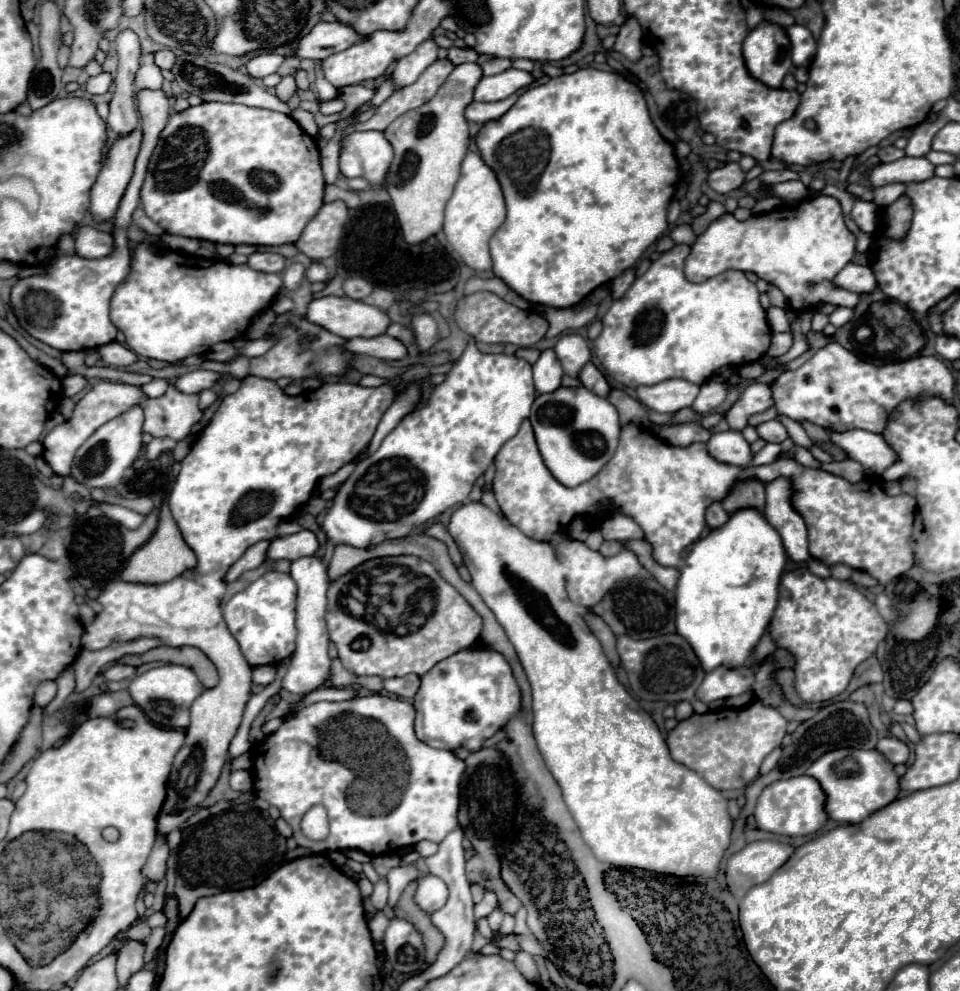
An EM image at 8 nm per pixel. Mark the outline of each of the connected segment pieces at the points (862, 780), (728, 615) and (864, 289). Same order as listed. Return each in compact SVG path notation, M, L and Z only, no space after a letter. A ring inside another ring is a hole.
M840 748L826 752L820 756L808 770L808 776L814 776L822 790L826 792L826 812L832 820L846 822L846 824L858 824L876 810L888 806L898 798L900 784L898 774L894 772L894 764L888 762L888 758L878 750L852 750L852 748Z
M754 508L738 510L722 528L712 530L706 538L700 538L692 546L684 564L680 566L682 574L676 586L676 632L684 636L688 644L692 644L692 650L696 656L700 656L700 664L704 664L706 672L712 672L718 666L736 670L750 658L774 614L784 566L786 552L778 532L768 524L764 514Z
M850 262L844 266L844 270L840 270L834 276L832 284L856 294L868 294L876 288L876 278L870 266L860 266L860 264Z

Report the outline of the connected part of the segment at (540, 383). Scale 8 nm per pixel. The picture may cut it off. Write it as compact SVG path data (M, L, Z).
M544 350L532 368L534 368L534 386L538 394L554 392L556 388L560 388L564 372L554 350Z

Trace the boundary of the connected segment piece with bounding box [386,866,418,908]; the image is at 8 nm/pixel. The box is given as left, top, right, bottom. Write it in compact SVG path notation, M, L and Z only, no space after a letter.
M396 866L388 872L386 880L388 880L388 888L390 888L390 892L388 892L388 906L390 908L396 906L396 900L400 898L402 890L408 886L408 882L416 880L416 876L418 876L418 870L414 866Z

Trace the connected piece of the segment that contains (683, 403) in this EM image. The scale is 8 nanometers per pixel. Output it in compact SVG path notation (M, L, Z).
M672 378L654 386L640 386L636 388L636 394L638 394L638 400L650 410L674 414L682 408L688 408L698 396L698 390L700 386L688 380Z

